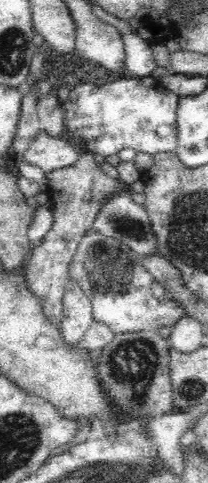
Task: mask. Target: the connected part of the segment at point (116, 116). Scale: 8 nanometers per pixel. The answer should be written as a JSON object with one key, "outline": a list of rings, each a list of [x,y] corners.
{"outline":[[[127,76],[104,86],[78,81],[62,102],[62,109],[70,136],[81,140],[89,151],[106,157],[118,154],[123,148],[133,148],[137,153],[153,155],[176,150],[176,104],[179,98],[163,85],[145,88],[137,82],[137,77]]]}

